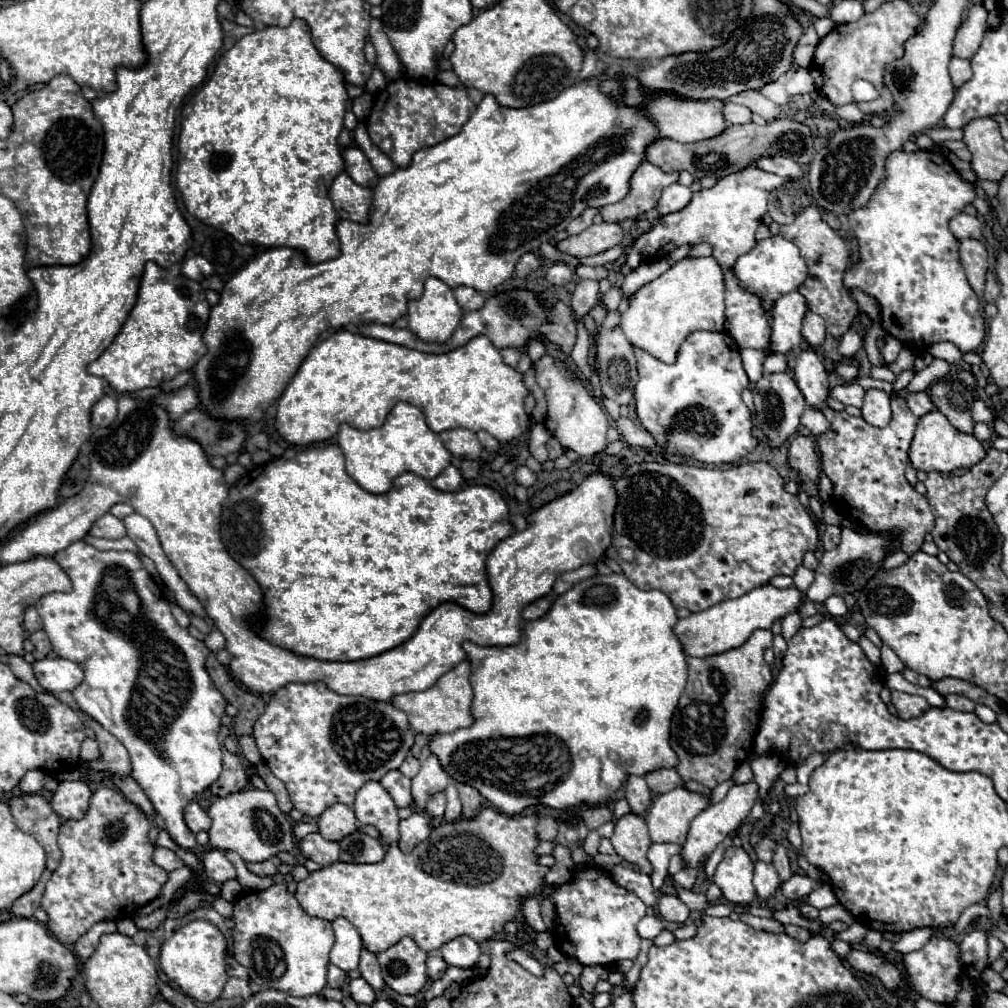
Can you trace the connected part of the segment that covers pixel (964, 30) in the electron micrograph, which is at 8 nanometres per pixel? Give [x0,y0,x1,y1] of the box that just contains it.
[953,3,987,61]

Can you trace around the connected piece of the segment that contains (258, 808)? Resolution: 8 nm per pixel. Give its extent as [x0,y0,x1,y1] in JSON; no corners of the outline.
[209,789,295,861]

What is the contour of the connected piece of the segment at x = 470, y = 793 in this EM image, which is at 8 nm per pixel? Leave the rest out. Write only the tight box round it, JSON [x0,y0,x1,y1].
[457,783,483,819]

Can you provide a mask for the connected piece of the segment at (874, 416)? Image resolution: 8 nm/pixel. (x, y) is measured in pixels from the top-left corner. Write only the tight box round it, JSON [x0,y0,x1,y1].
[861,389,891,427]

